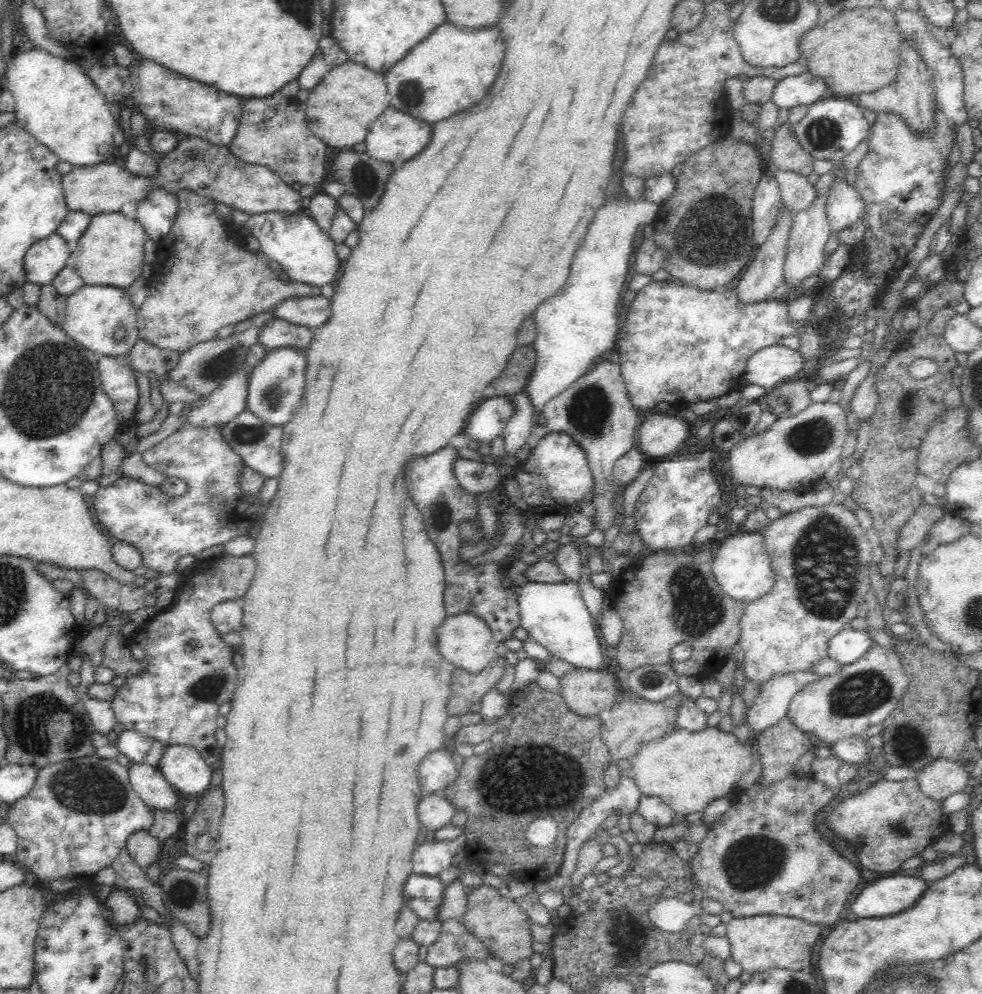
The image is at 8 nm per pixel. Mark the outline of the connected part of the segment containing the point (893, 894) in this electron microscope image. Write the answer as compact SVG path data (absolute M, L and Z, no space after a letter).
M893 875L876 880L854 897L848 911L860 918L890 916L906 910L920 899L929 883L913 875Z

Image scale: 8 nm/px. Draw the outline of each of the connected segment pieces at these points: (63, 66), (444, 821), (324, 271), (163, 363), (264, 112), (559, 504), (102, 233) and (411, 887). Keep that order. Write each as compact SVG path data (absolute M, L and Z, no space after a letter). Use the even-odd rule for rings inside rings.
M39 47L15 54L7 63L3 87L11 92L15 100L14 122L19 123L38 142L47 146L60 161L76 167L98 164L104 161L115 147L112 137L115 119L106 97L98 90L94 81L90 80L86 71L68 58L54 56Z
M432 792L422 794L416 812L419 824L428 831L436 832L444 826L451 825L455 808L443 793Z
M238 210L232 211L234 223L250 230L256 237L261 251L272 265L290 277L290 282L306 283L322 287L334 285L341 261L335 252L334 240L319 228L319 224L301 211L294 213L262 212L250 215Z
M139 339L130 350L130 353L127 354L127 358L134 373L148 374L154 372L158 377L161 377L174 368L180 354L155 348L152 344Z
M278 91L262 98L247 97L242 104L242 110L237 135L228 146L229 152L234 157L237 157L240 161L255 164L255 166L267 166L289 185L294 182L299 182L302 185L314 185L324 178L324 172L326 172L324 162L326 162L328 145L314 136L314 133L309 129L304 103L300 104L298 100L292 100L291 97L286 97Z
M551 432L533 443L531 453L515 467L513 478L518 482L524 500L530 508L564 512L570 506L580 502L592 492L592 473L584 451L574 443L574 439L565 432Z
M119 212L99 213L91 216L91 222L79 239L71 265L85 285L109 285L130 287L141 278L145 253L145 229L136 220Z
M412 873L402 884L404 905L422 920L438 920L438 904L442 902L444 888L440 877Z

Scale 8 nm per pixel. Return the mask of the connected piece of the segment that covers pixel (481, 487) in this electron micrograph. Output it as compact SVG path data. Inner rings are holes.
M466 452L454 460L452 471L461 488L473 495L490 493L503 484L499 467L494 463L483 462Z

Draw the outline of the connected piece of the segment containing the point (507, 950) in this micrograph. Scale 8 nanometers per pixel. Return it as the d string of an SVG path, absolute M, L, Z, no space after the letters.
M479 885L469 888L466 896L466 910L462 912L459 918L462 926L466 927L466 931L470 935L478 937L484 943L486 951L490 953L494 965L497 968L503 967L504 965L516 966L517 962L526 960L533 954L532 949L530 949L530 946L532 946L532 937L530 936L530 927L528 926L531 922L530 918L524 911L520 910L520 907L514 901L510 901L508 897L500 896L497 889L492 888L492 886Z

